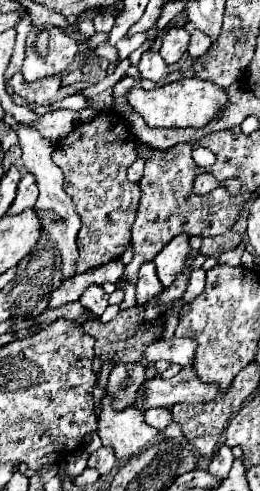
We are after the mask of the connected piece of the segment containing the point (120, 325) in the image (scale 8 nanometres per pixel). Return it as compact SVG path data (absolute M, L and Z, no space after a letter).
M156 297L142 307L132 307L132 309L120 311L118 317L110 323L102 323L98 319L86 321L82 325L82 329L94 337L94 341L96 341L94 351L98 357L102 357L102 361L114 359L116 363L140 363L144 367L154 367L154 363L144 363L142 353L148 345L152 345L158 337L162 337L162 331L164 331L162 321L164 321L162 307L158 305L158 297Z

